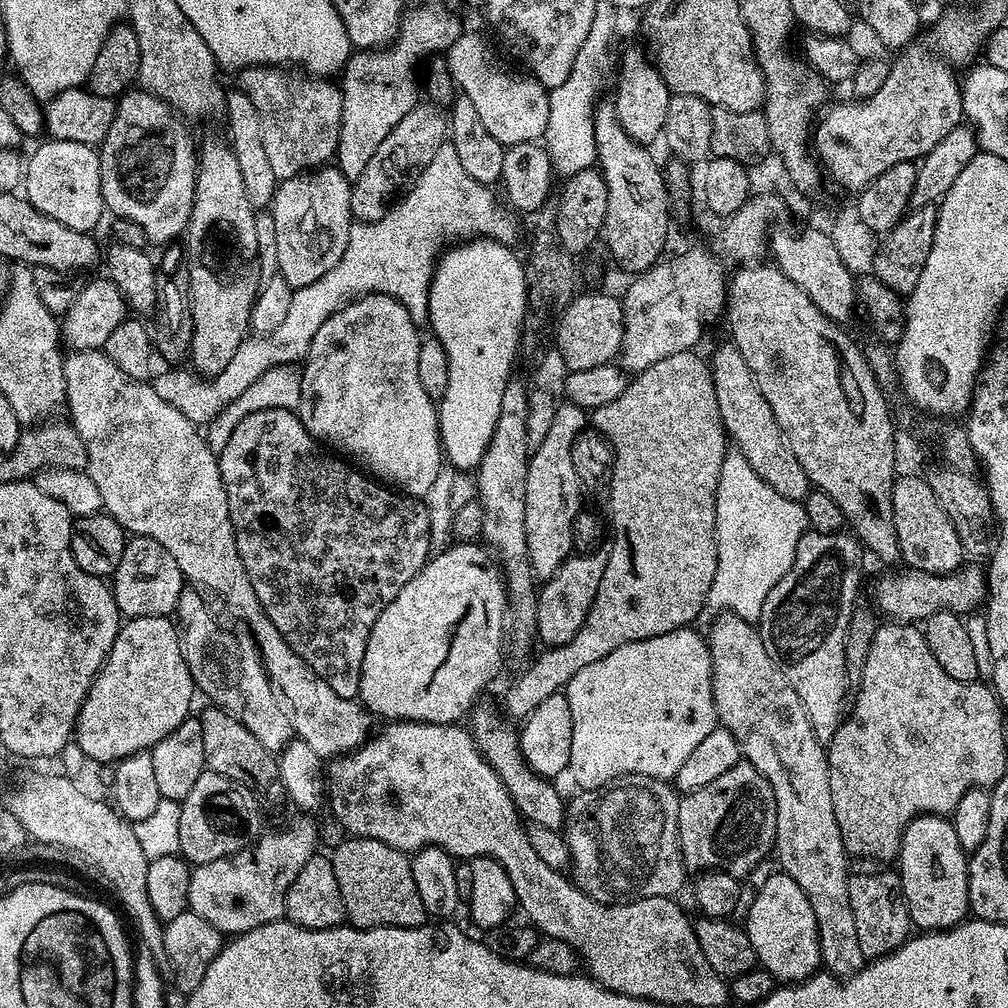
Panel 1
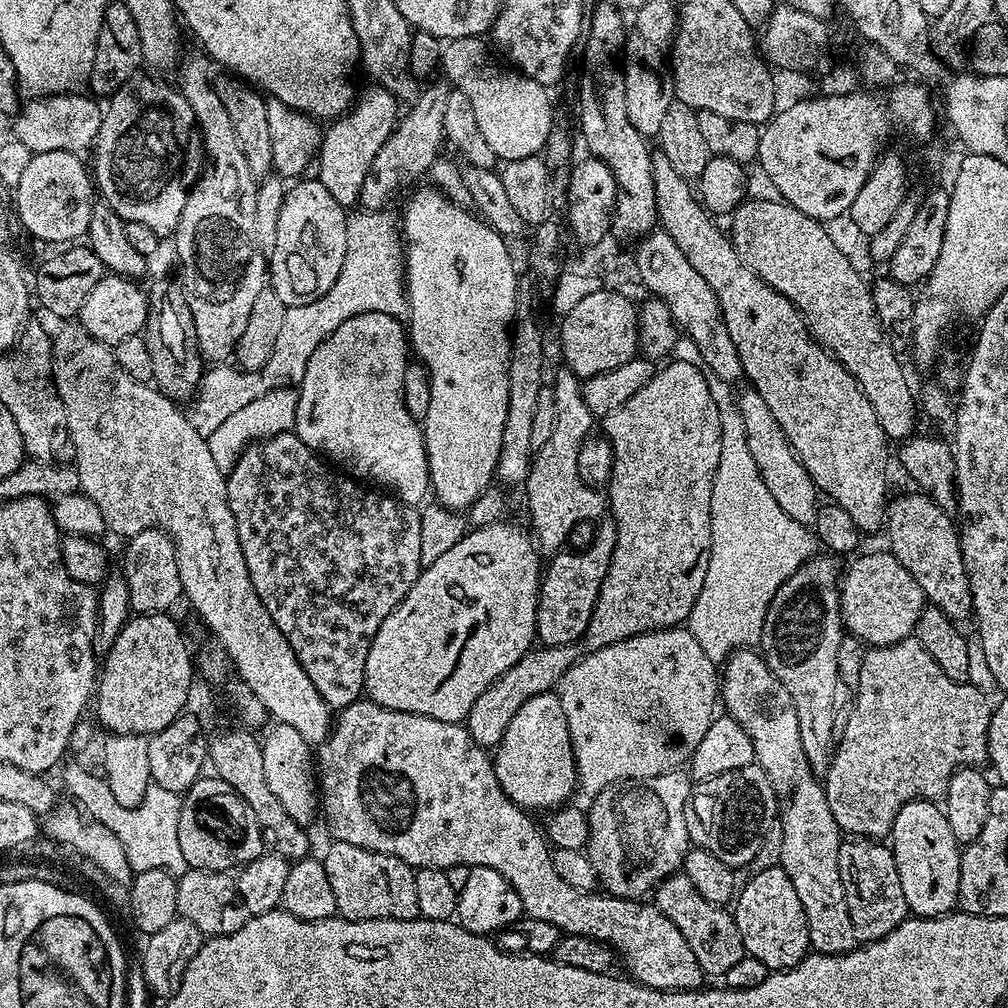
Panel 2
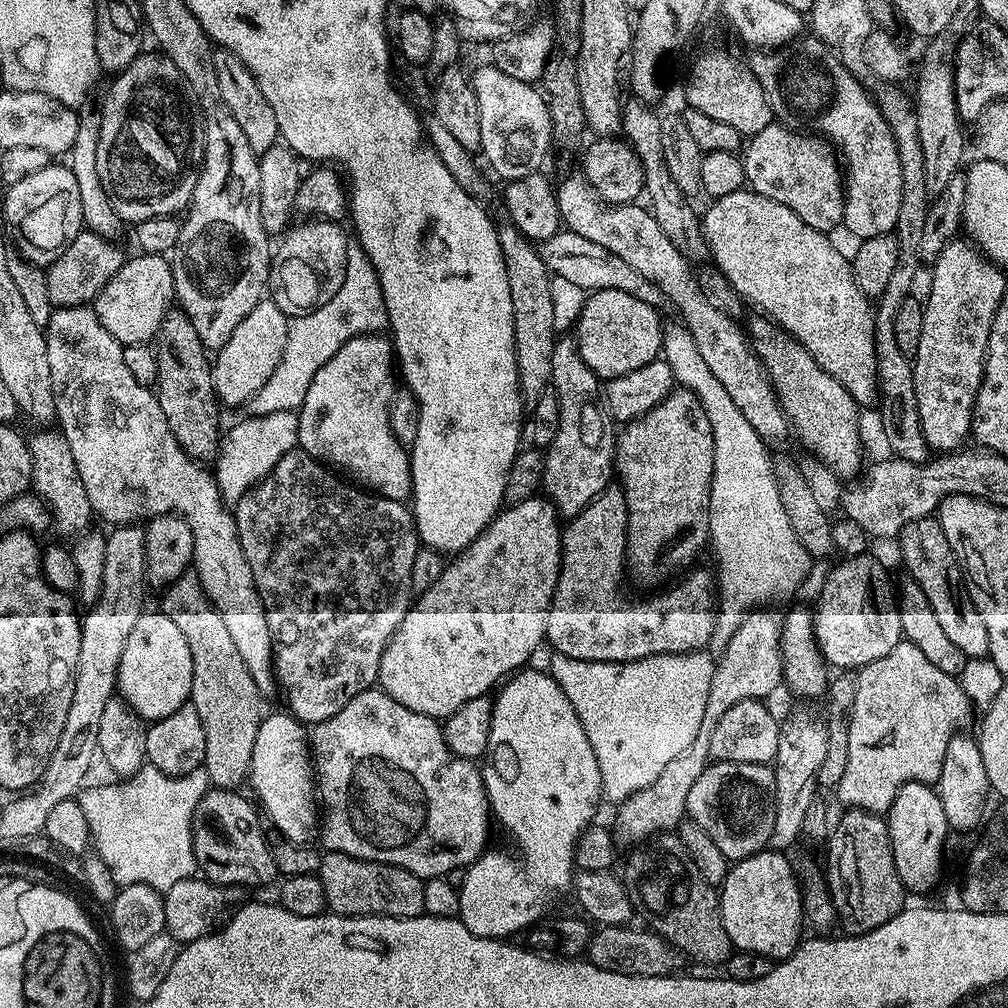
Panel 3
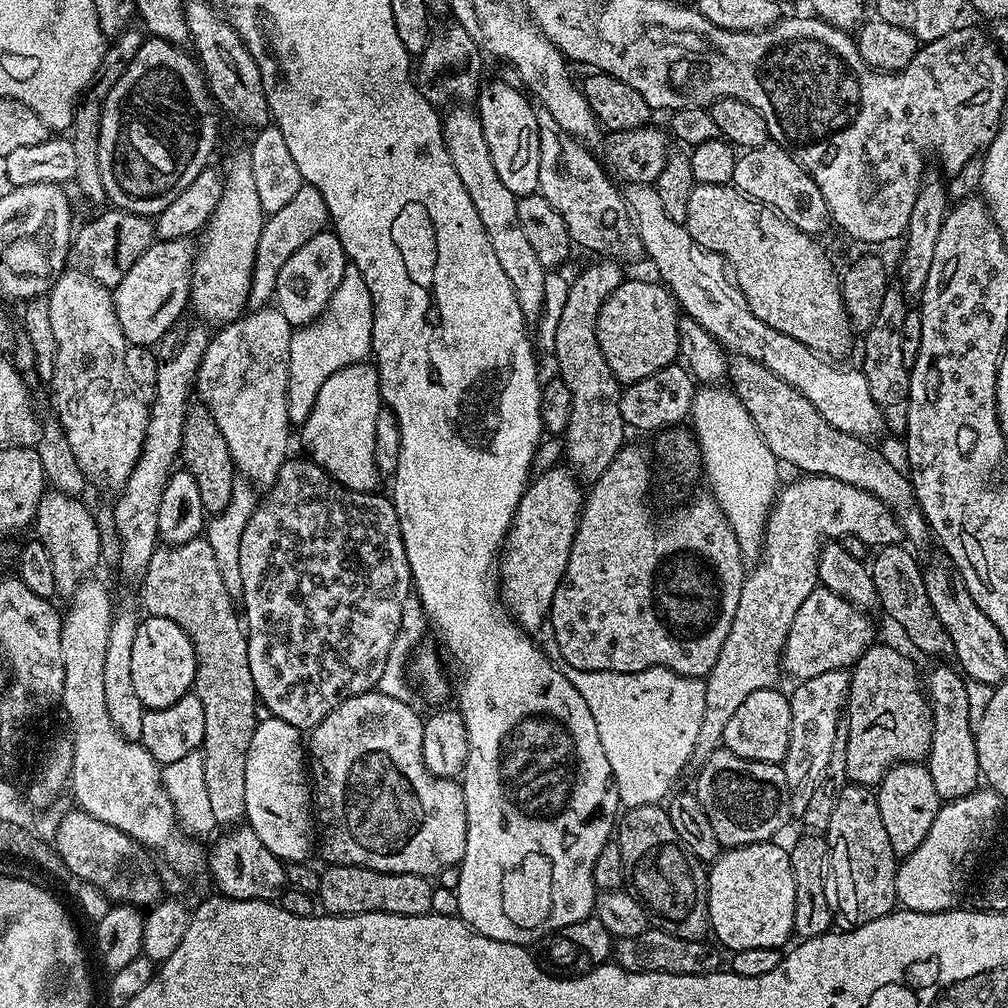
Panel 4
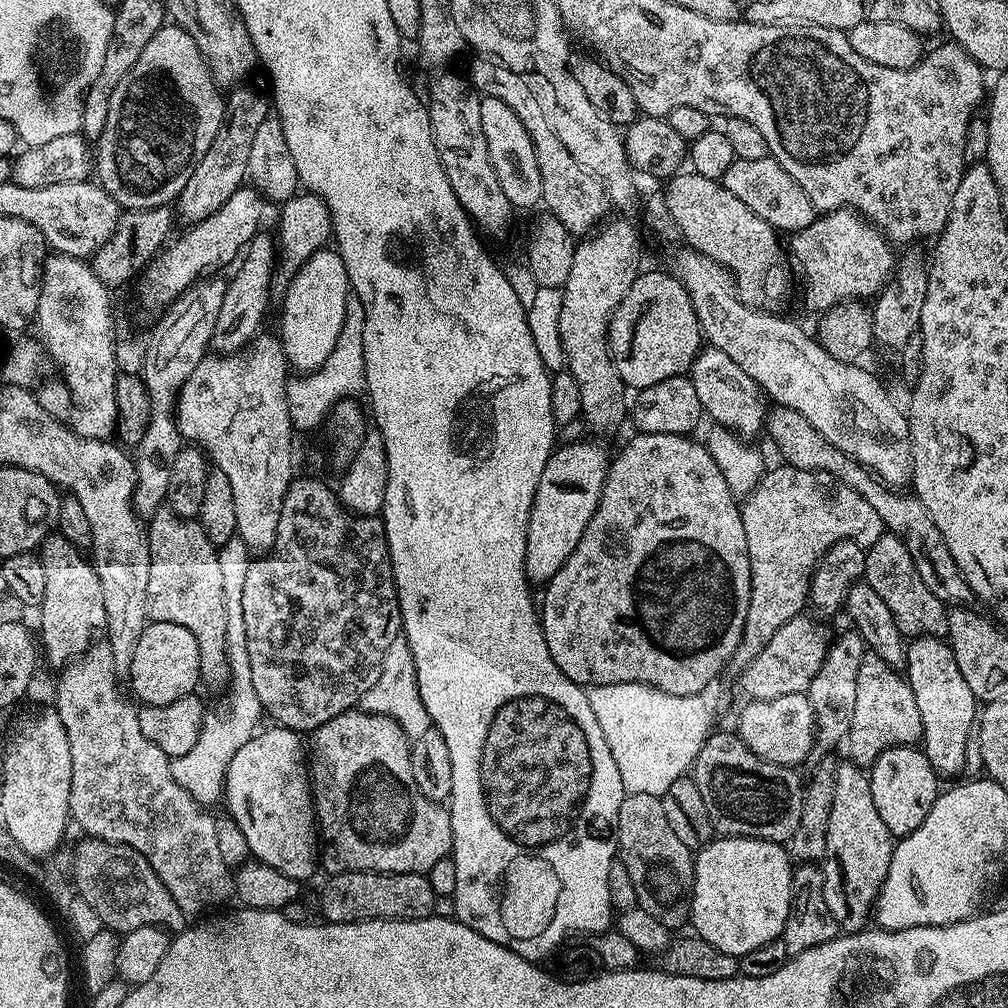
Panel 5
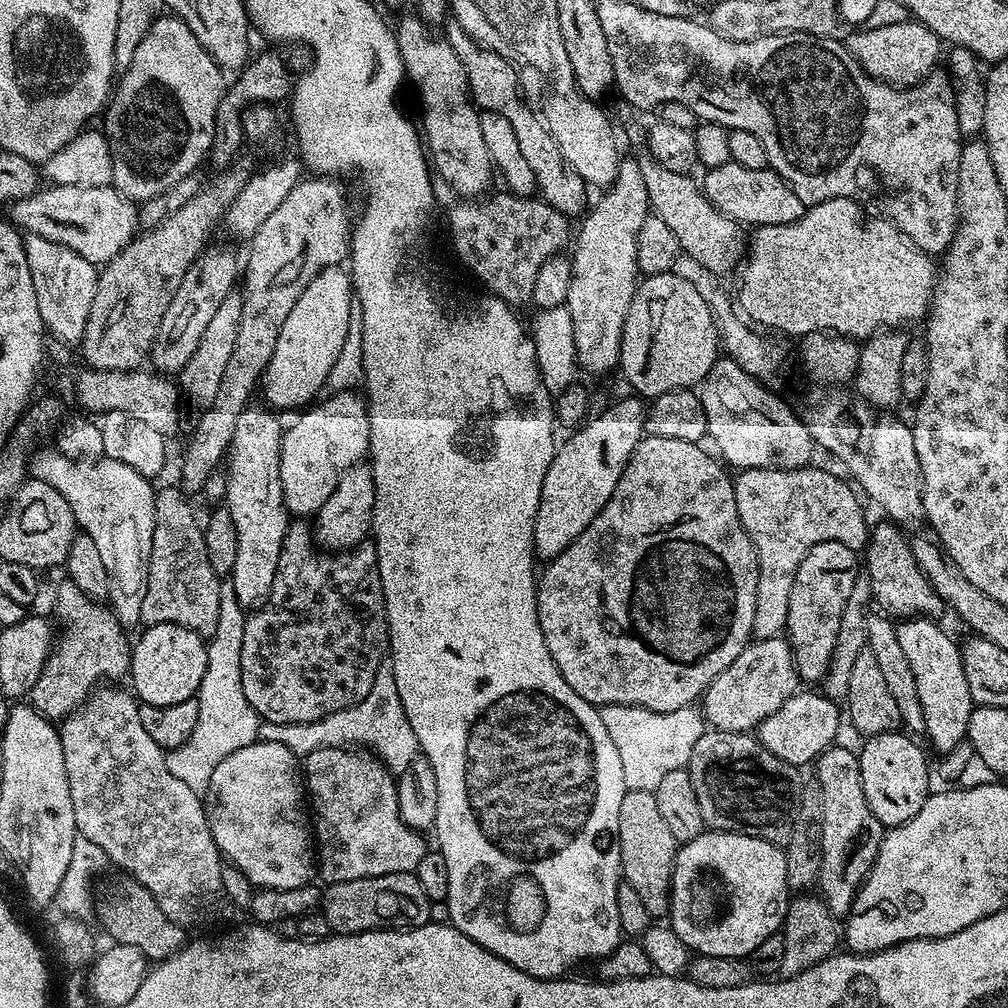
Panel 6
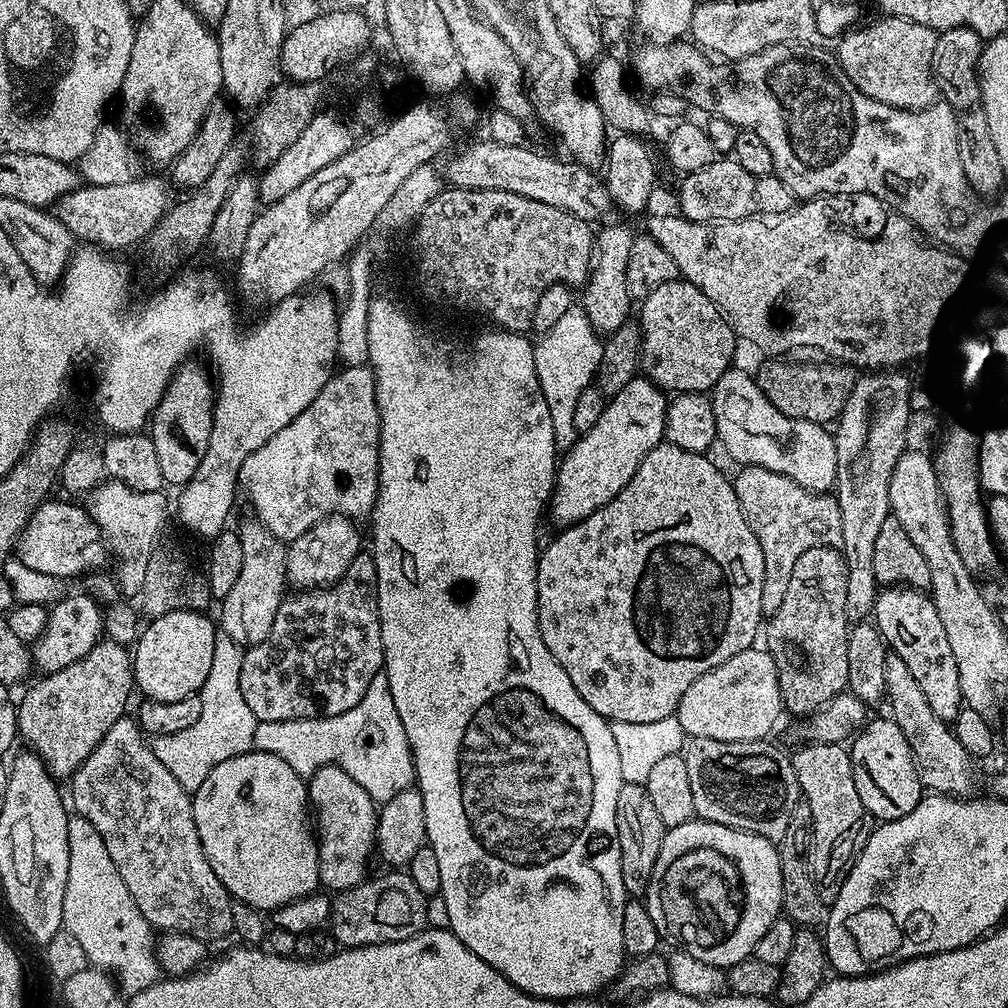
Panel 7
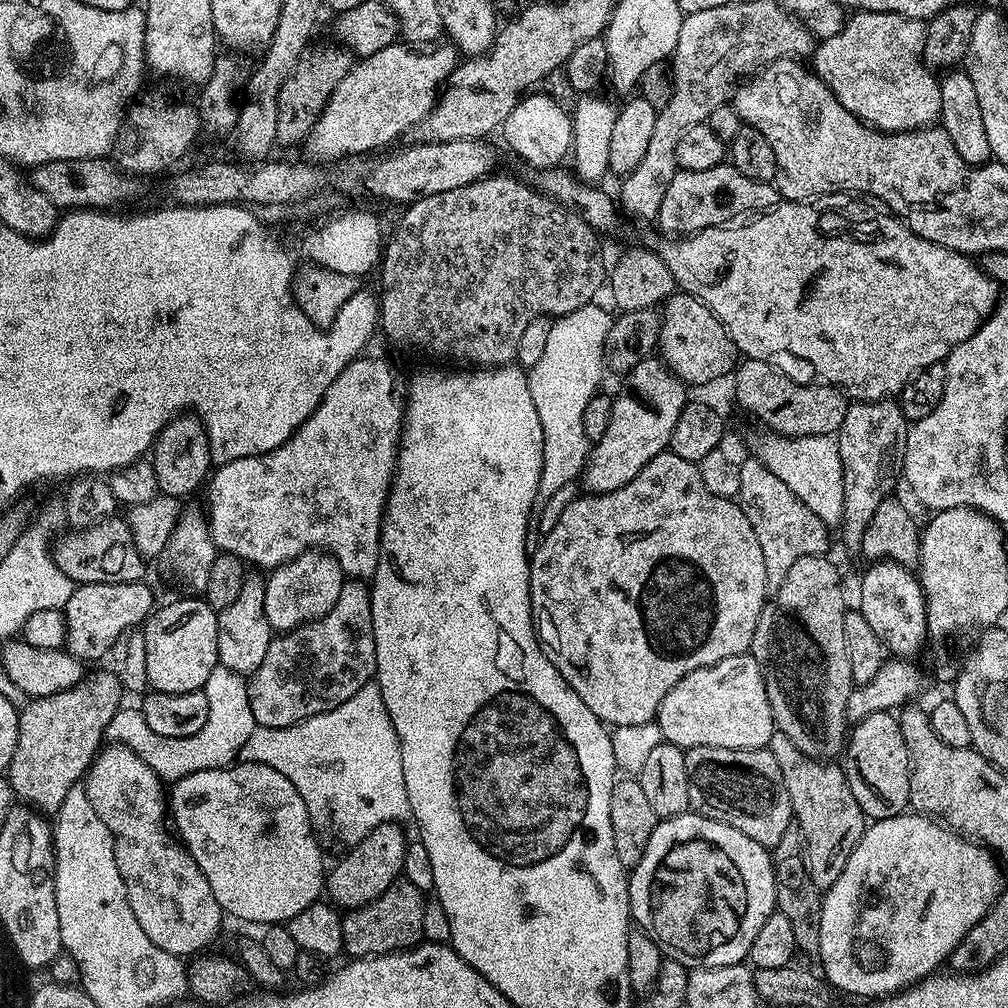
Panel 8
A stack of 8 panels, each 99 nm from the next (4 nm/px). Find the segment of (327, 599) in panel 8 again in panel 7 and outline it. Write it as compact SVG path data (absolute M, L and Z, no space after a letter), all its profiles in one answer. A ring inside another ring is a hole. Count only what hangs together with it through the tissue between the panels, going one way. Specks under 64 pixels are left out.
M333 513L311 527L306 534L289 541L286 548L285 577L298 588L327 587L344 576L356 556L361 553L357 523L351 517Z

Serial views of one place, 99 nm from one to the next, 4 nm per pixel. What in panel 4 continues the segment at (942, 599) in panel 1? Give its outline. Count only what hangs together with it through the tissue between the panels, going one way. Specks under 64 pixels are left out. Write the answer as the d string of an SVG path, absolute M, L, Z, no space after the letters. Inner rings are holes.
M815 588L810 598L802 602L798 614L794 614L782 657L783 671L787 675L789 672L793 681L799 682L818 678L818 674L826 674L826 670L851 669L874 640L872 624L864 616L867 615L861 609L843 600L829 588Z

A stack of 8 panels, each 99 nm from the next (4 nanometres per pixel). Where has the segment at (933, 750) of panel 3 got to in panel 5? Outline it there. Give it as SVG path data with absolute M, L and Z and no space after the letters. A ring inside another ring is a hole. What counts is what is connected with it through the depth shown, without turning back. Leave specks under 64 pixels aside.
M866 654L858 666L858 694L854 701L854 718L846 737L847 759L853 764L871 766L878 754L891 748L912 746L922 737L922 718L916 709L914 694L907 679L882 658Z

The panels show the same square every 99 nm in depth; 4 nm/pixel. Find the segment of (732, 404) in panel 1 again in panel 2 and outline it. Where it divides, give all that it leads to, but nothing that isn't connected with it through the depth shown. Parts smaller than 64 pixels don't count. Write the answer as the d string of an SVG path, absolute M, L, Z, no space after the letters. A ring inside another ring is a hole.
M745 387L744 393L736 396L736 405L740 408L742 422L746 422L746 443L750 446L750 455L754 457L754 466L762 474L762 482L766 482L766 490L774 497L774 502L790 514L796 522L805 526L815 525L818 507L818 489L810 478L806 466L796 457L796 452L790 446L782 426L778 426L778 418L770 414L770 406L758 394L755 388Z

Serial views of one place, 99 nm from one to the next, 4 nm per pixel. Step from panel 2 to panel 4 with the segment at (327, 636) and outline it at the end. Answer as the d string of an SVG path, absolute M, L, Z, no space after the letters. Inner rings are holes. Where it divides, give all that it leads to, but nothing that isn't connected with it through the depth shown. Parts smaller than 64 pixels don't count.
M289 458L285 460L282 470L278 470L275 482L271 488L267 489L266 496L268 501L257 503L255 510L252 512L250 522L246 522L246 530L242 532L242 547L238 550L238 564L240 573L242 574L242 601L244 600L244 610L242 608L242 620L246 625L246 635L248 640L249 666L250 673L256 687L256 694L261 705L264 704L269 708L271 715L275 719L282 722L290 722L290 726L301 730L311 730L316 728L322 722L322 718L326 718L326 714L330 714L330 710L334 710L342 702L346 702L346 698L354 698L363 692L371 692L379 685L382 678L382 670L386 670L386 658L390 658L390 646L394 646L394 638L400 629L402 622L402 602L406 602L406 598L413 591L414 585L412 582L412 571L410 570L410 562L406 558L406 546L402 542L402 530L398 522L398 514L393 506L391 499L387 495L373 494L370 492L351 492L350 489L344 488L329 472L324 472L317 466L311 458L303 458L304 460L295 460Z

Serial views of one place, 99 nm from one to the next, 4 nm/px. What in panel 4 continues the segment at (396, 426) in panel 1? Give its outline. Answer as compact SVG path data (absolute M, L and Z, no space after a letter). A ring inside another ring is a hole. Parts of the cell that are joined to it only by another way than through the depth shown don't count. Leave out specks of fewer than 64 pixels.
M372 362L351 364L338 374L330 374L326 382L322 382L322 390L318 390L318 398L314 398L314 406L310 410L310 418L302 426L304 432L304 448L307 455L324 472L329 472L336 481L351 492L375 493L382 481L382 475L375 462L375 426L382 407L380 398L380 376L376 373L376 365Z

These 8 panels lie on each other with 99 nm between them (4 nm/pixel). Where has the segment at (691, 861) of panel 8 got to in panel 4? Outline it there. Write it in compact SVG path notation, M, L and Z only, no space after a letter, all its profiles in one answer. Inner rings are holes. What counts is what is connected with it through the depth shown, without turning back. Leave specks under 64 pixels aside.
M765 842L729 848L711 861L706 875L710 932L725 949L728 947L732 952L750 950L750 946L783 949L784 943L793 939L794 870L787 847Z

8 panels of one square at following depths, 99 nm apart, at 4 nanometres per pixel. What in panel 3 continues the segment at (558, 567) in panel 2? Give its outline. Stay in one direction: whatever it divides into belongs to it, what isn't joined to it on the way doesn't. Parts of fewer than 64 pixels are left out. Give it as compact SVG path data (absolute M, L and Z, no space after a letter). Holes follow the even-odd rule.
M610 486L563 525L560 573L544 631L547 643L566 658L586 662L634 662L654 654L707 649L718 611L718 584L713 573L696 566L681 584L649 600L628 601L624 597L627 559L628 507L624 489Z

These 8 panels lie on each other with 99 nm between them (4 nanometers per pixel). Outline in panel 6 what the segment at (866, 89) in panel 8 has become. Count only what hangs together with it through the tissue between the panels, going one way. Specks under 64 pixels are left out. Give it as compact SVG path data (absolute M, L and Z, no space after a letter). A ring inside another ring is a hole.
M915 18L898 22L894 26L877 28L861 27L846 40L849 52L869 76L897 86L911 86L920 83L937 67L942 41L925 24Z

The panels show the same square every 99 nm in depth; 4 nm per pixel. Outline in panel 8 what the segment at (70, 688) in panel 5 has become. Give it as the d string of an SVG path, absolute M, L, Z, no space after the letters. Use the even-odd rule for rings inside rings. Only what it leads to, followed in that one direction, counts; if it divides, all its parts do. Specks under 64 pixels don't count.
M112 742L97 752L82 780L82 787L98 818L106 822L106 830L110 830L114 838L118 874L122 874L130 910L134 910L134 918L138 918L138 926L142 926L146 938L150 938L154 946L162 946L162 950L181 958L192 958L203 953L207 949L204 947L219 934L220 923L226 920L226 913L218 906L218 898L214 898L214 890L210 890L206 874L198 870L198 862L194 862L188 849L174 839L166 823L165 781L156 776L154 770L150 770L150 766L134 754L134 750Z

